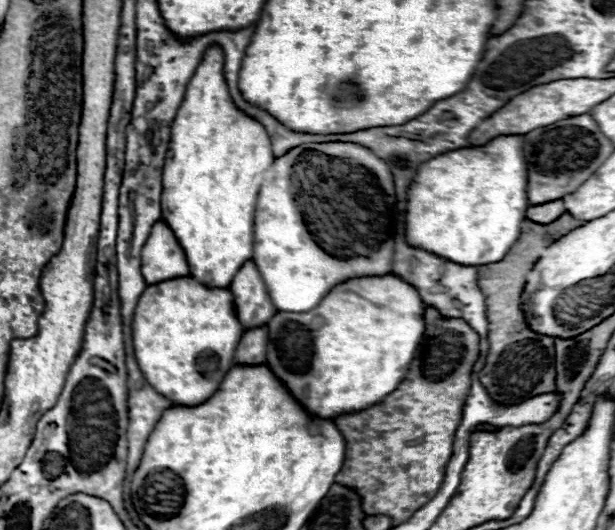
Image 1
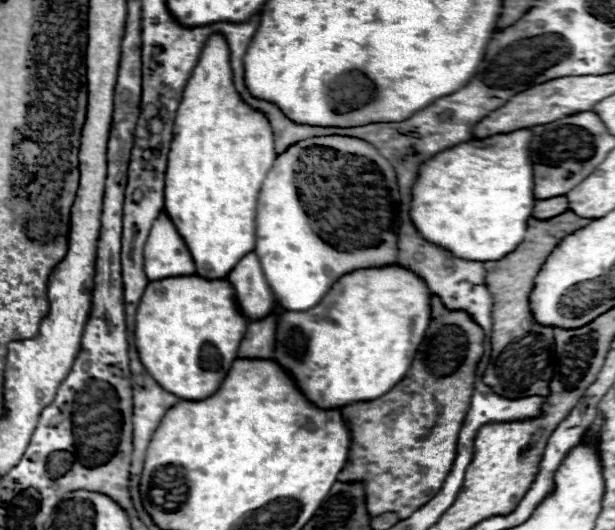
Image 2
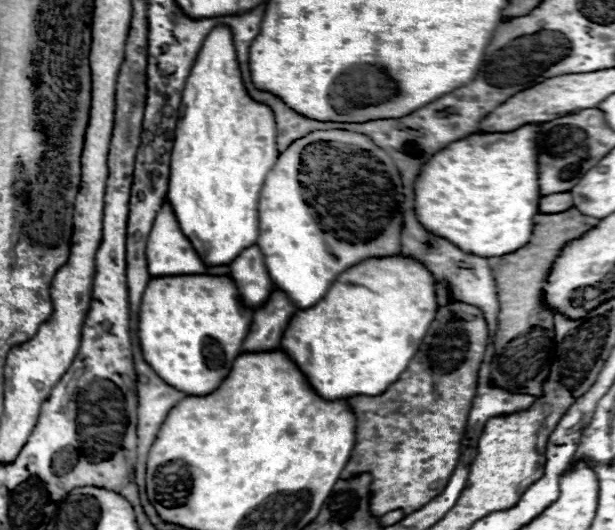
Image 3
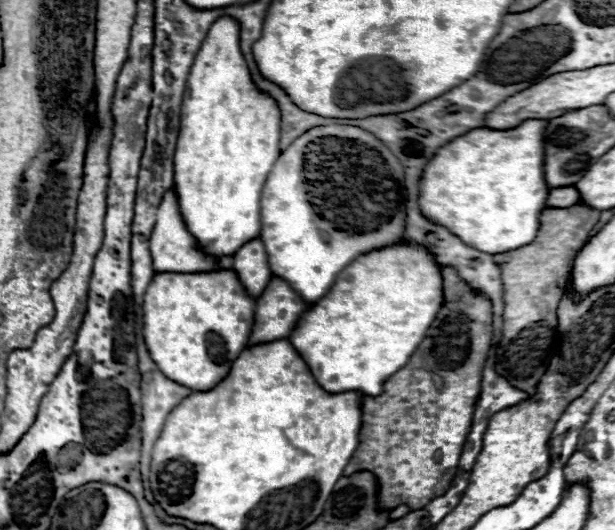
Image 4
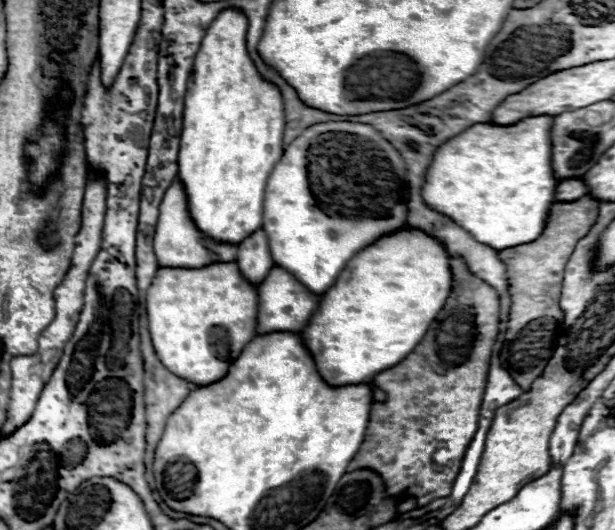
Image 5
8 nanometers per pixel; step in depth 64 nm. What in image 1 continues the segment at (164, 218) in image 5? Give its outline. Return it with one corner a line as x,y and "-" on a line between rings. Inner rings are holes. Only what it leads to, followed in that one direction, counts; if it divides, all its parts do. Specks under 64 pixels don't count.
164,220
152,226
148,244
142,252
142,272
148,284
156,284
170,278
180,278
190,274
186,254

